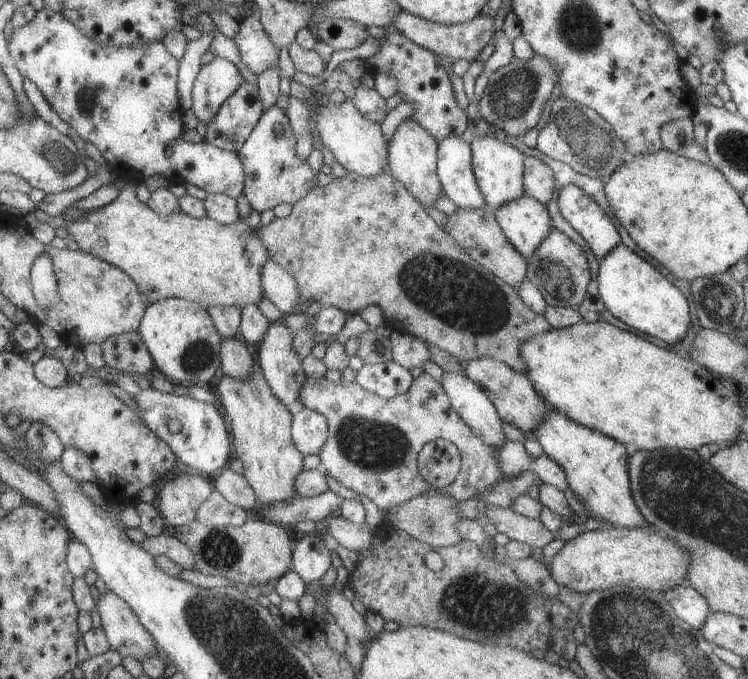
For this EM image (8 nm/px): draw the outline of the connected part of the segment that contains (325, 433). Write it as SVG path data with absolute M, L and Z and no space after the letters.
M304 408L294 414L292 435L305 455L320 455L330 434L329 421L320 412Z

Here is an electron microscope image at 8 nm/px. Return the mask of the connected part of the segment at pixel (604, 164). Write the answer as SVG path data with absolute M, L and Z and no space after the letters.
M555 94L555 102L545 112L538 127L536 149L549 158L568 164L575 172L597 178L603 183L621 164L629 162L634 155L615 136L614 130L593 109L581 106Z

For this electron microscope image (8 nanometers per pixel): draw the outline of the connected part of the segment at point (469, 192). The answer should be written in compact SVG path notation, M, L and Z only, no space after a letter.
M451 134L437 143L436 173L442 192L457 208L475 209L485 205L471 168L467 136Z

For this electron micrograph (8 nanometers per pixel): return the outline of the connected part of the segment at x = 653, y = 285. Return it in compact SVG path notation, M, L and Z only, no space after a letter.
M623 243L609 250L598 263L597 277L594 278L597 292L605 308L615 318L629 328L645 336L655 336L667 344L675 344L685 338L691 322L687 300L657 269Z

